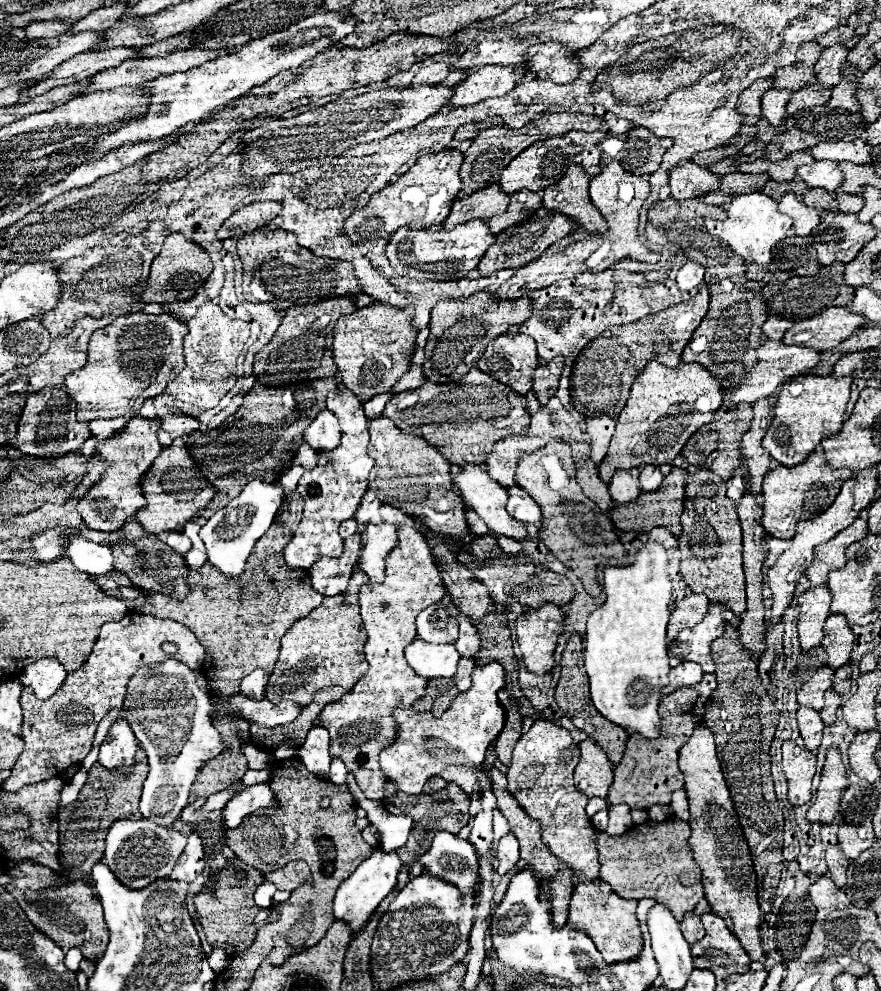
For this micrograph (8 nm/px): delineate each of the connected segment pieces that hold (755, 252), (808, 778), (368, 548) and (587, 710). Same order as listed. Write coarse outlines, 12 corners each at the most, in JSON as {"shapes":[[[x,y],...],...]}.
{"shapes":[[[762,193],[734,195],[704,227],[744,261],[766,265],[790,231]],[[796,741],[782,745],[788,801],[812,795],[816,755]],[[366,525],[358,567],[384,579],[384,557],[396,545],[396,525]],[[582,639],[560,659],[554,699],[618,765],[628,731],[600,715],[588,695]]]}

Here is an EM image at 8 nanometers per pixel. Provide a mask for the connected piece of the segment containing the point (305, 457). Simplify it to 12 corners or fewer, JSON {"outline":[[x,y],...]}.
{"outline":[[306,443],[298,447],[296,459],[304,469],[318,463],[316,451]]}

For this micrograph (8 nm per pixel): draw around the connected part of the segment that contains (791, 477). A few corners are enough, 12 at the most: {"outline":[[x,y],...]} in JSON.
{"outline":[[822,453],[764,475],[768,535],[790,539],[796,521],[836,499],[842,479]]}

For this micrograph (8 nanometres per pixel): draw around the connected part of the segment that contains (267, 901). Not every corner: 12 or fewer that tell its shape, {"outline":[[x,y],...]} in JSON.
{"outline":[[262,883],[254,893],[256,905],[268,909],[276,887]]}

